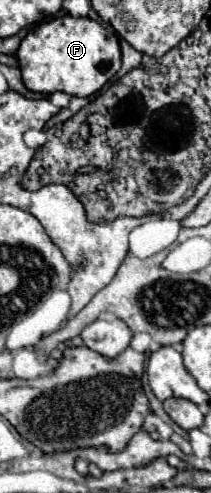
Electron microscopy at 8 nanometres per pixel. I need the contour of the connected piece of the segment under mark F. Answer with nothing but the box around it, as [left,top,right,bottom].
[16,17,120,97]

